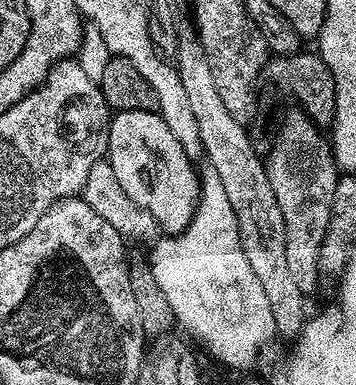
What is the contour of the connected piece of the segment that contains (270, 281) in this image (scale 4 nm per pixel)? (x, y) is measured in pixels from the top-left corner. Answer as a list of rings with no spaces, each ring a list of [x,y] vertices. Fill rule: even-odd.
[[[180,19],[176,27],[175,65],[199,127],[204,157],[214,165],[219,173],[219,180],[226,189],[227,200],[235,211],[240,244],[251,270],[258,277],[259,284],[262,284],[263,292],[267,295],[277,335],[281,340],[296,341],[307,321],[307,300],[298,286],[298,281],[291,277],[287,263],[285,221],[273,188],[269,184],[264,159],[258,156],[244,123],[236,121],[231,112],[224,107],[223,100],[219,99],[215,80],[212,79],[211,66],[207,63],[206,52],[194,23],[190,19]]]

